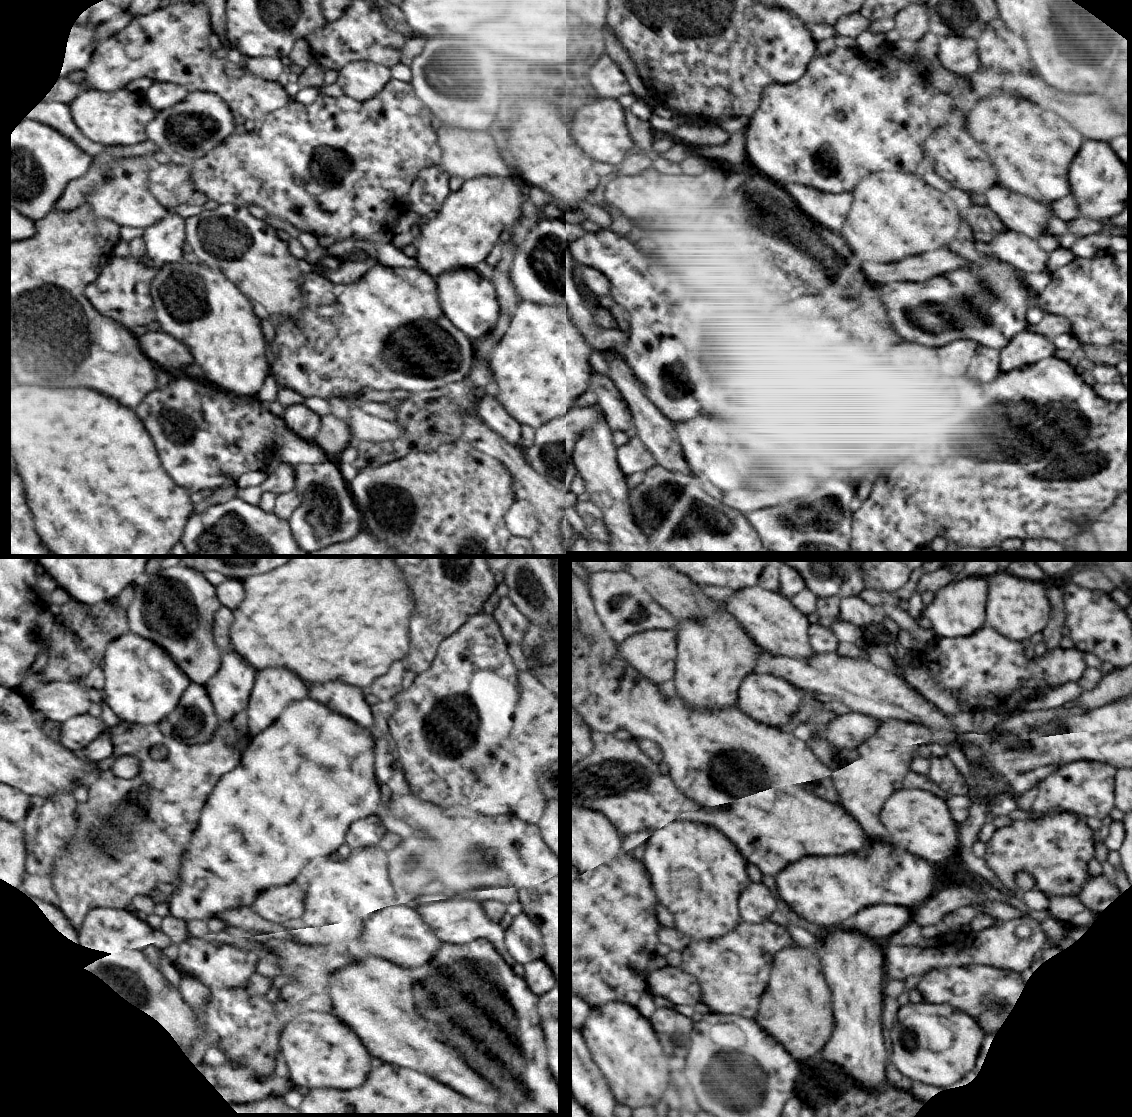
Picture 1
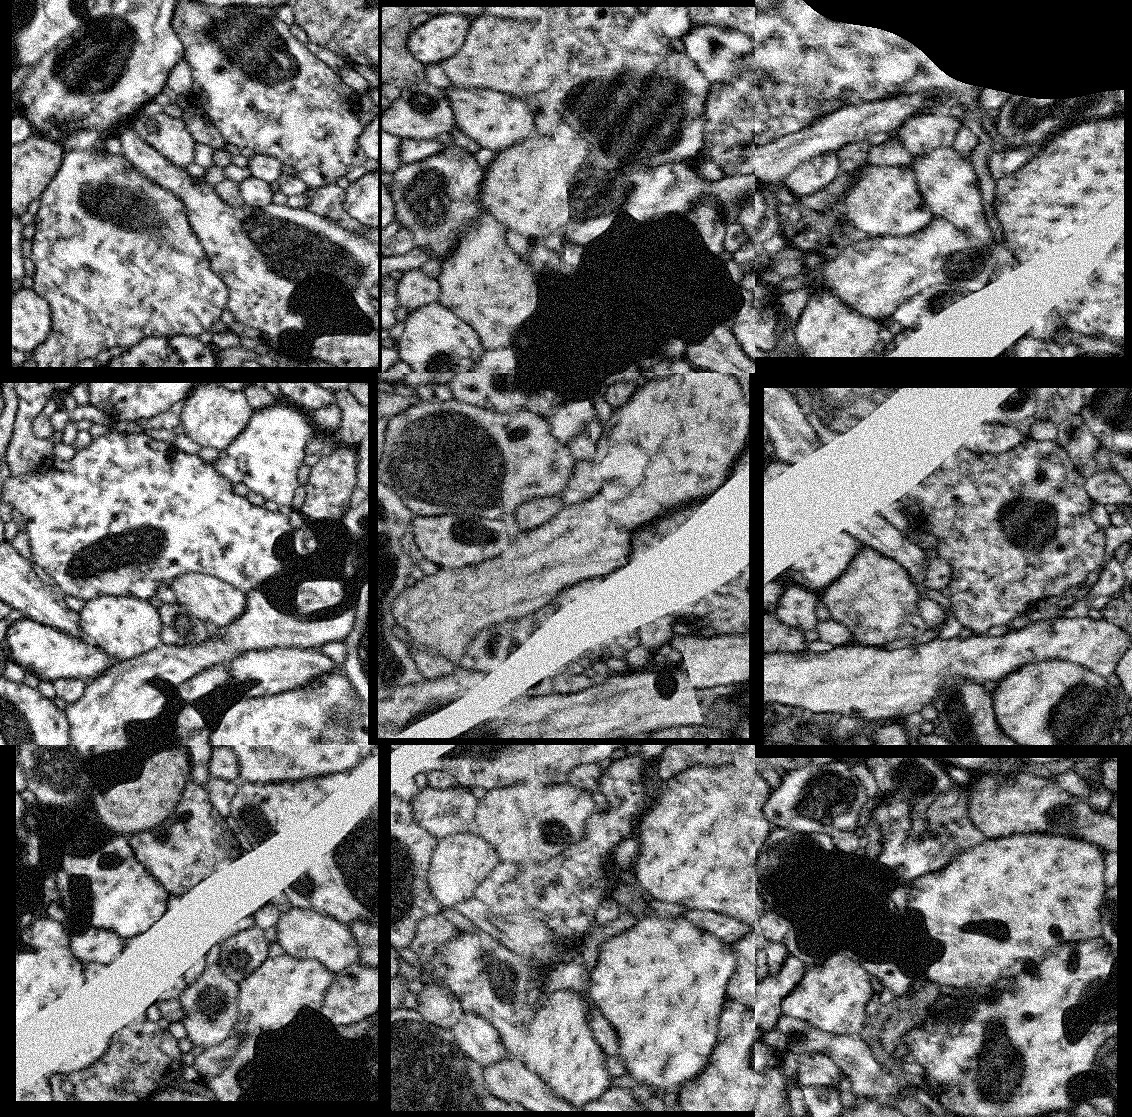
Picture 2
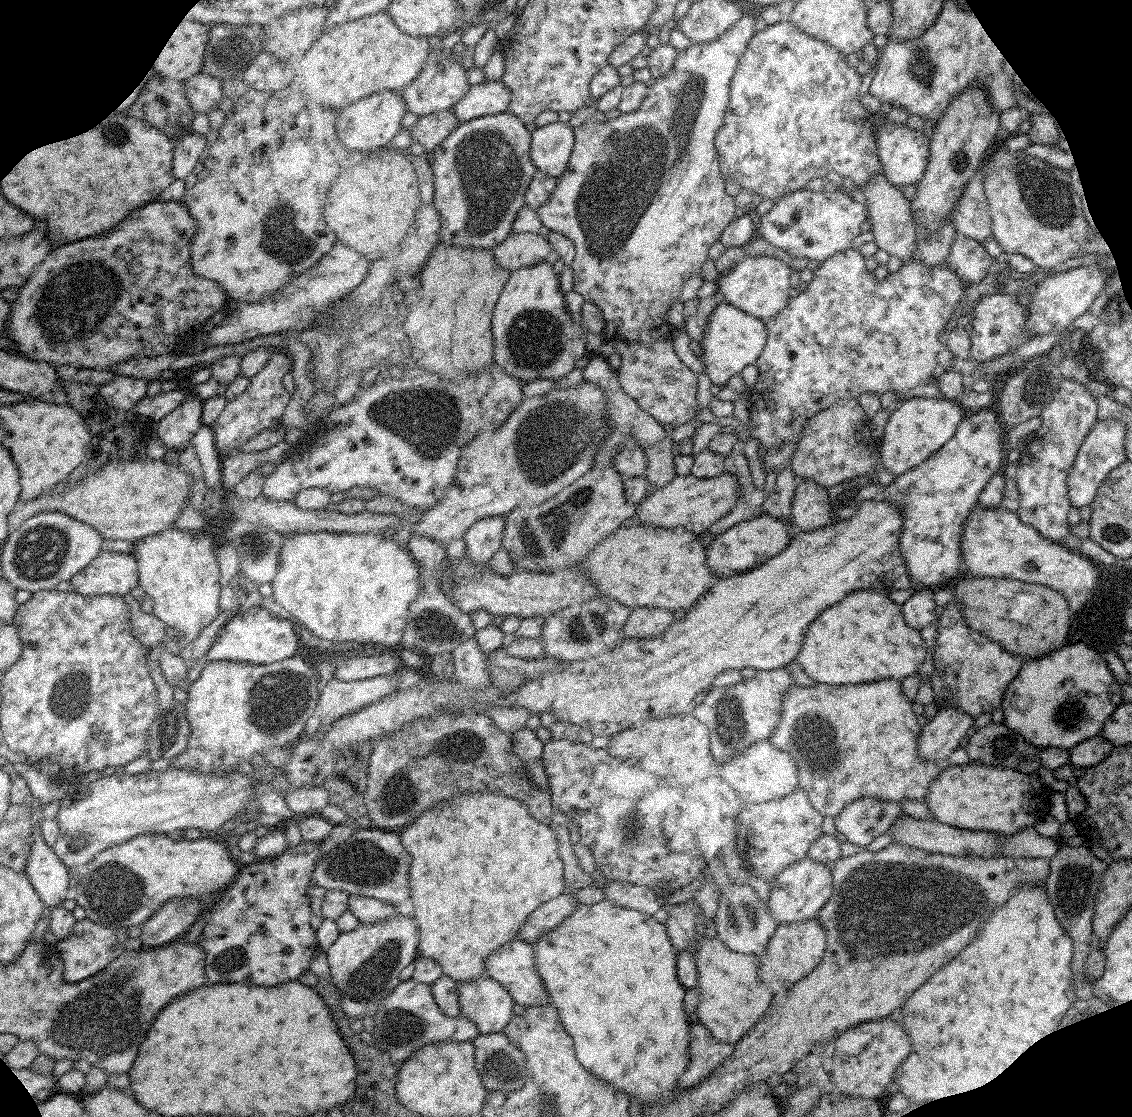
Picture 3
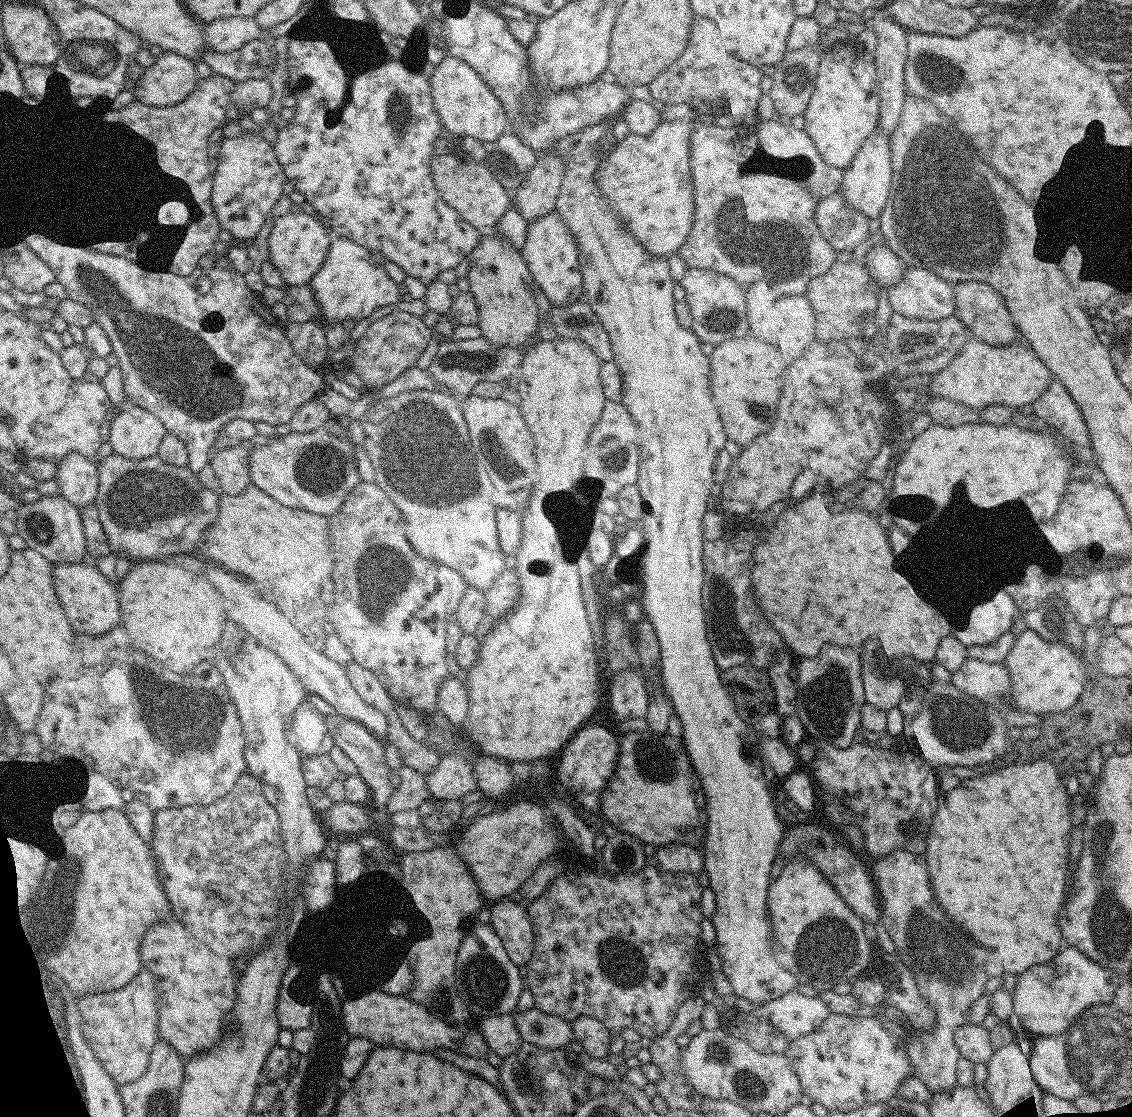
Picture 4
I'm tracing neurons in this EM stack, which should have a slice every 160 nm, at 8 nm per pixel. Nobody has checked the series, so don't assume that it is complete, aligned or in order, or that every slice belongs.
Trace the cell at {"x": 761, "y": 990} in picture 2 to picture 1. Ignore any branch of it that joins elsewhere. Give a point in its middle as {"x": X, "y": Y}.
{"x": 228, "y": 688}

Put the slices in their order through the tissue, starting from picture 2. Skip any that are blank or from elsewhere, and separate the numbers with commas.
2, 4, 3, 1

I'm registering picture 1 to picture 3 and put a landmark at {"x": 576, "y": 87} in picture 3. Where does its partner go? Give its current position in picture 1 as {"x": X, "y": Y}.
{"x": 1094, "y": 338}

